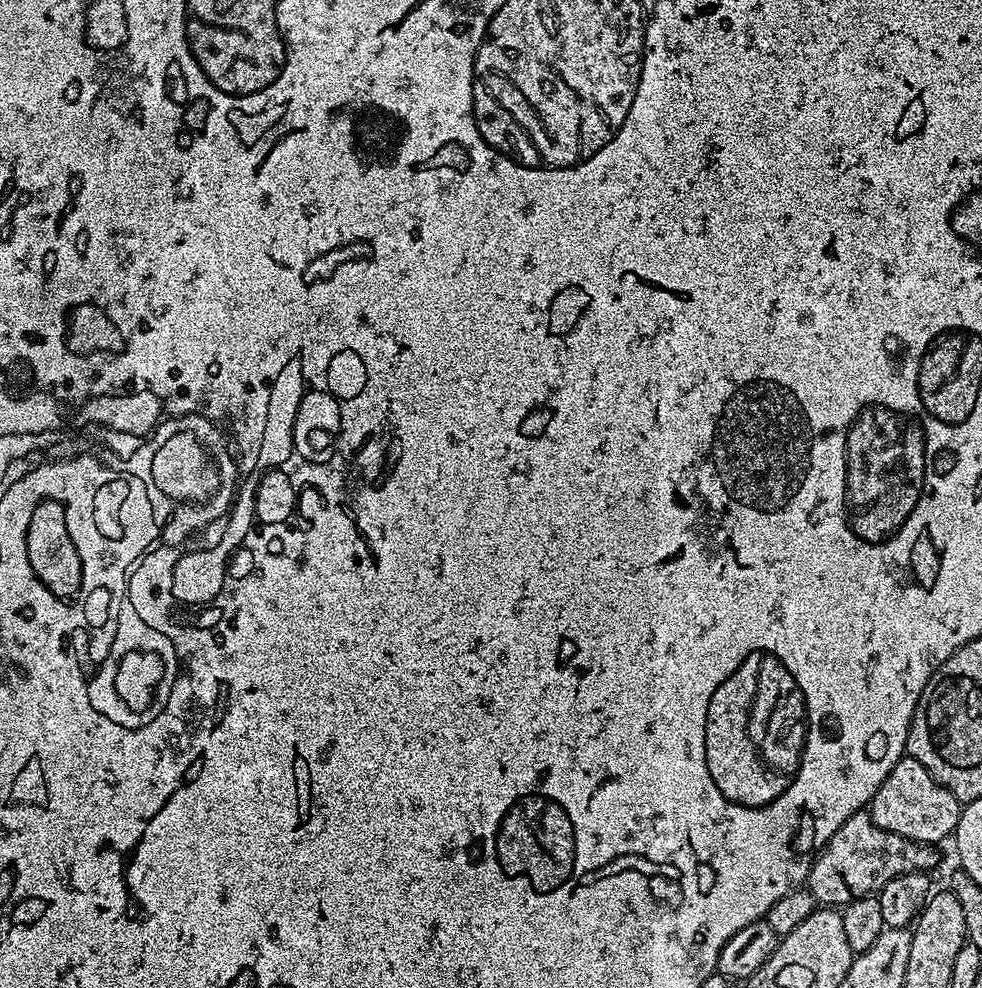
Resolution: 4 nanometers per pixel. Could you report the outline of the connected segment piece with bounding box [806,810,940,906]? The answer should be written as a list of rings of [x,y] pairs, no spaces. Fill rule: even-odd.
[[[861,810],[850,814],[850,818],[834,830],[824,849],[816,853],[808,871],[806,890],[820,906],[840,906],[849,898],[874,896],[890,882],[890,878],[898,878],[898,874],[931,873],[940,860],[935,851],[937,849],[931,844],[920,844],[882,829],[873,822],[868,810]]]

